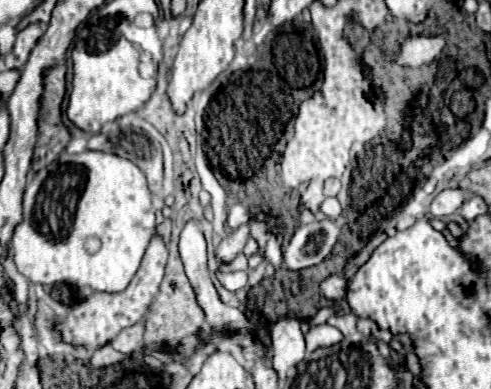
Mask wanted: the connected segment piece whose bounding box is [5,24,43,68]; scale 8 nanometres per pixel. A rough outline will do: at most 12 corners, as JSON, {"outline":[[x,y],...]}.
{"outline":[[29,24],[19,30],[13,50],[5,56],[7,68],[21,68],[43,28]]}

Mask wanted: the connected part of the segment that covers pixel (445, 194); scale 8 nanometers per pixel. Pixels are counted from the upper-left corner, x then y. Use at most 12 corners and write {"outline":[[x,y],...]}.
{"outline":[[447,188],[431,202],[431,216],[453,214],[471,196],[461,188]]}

